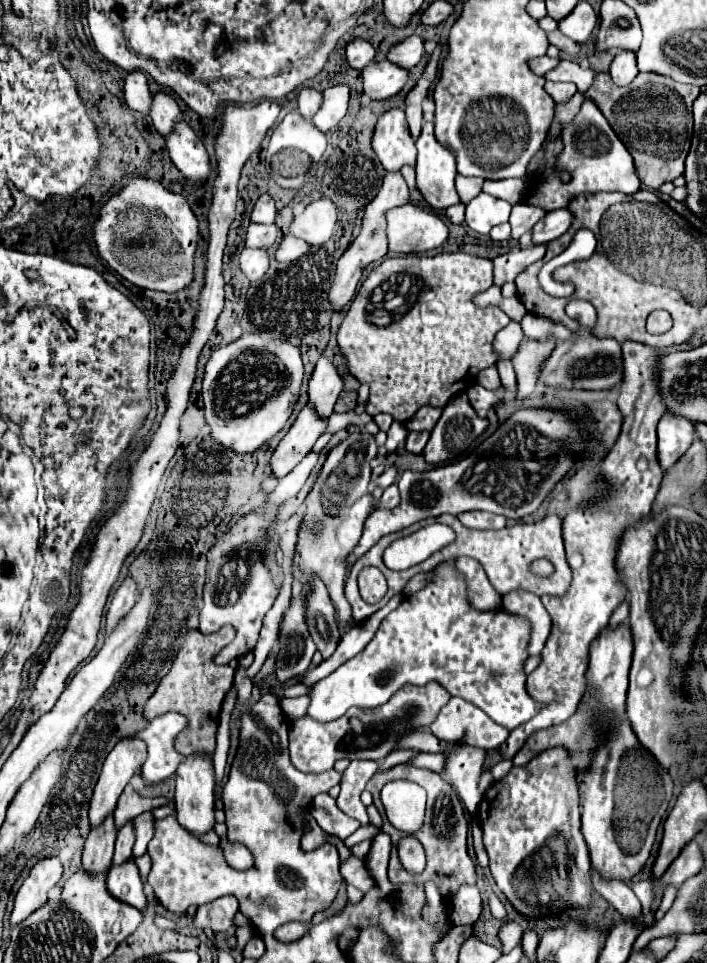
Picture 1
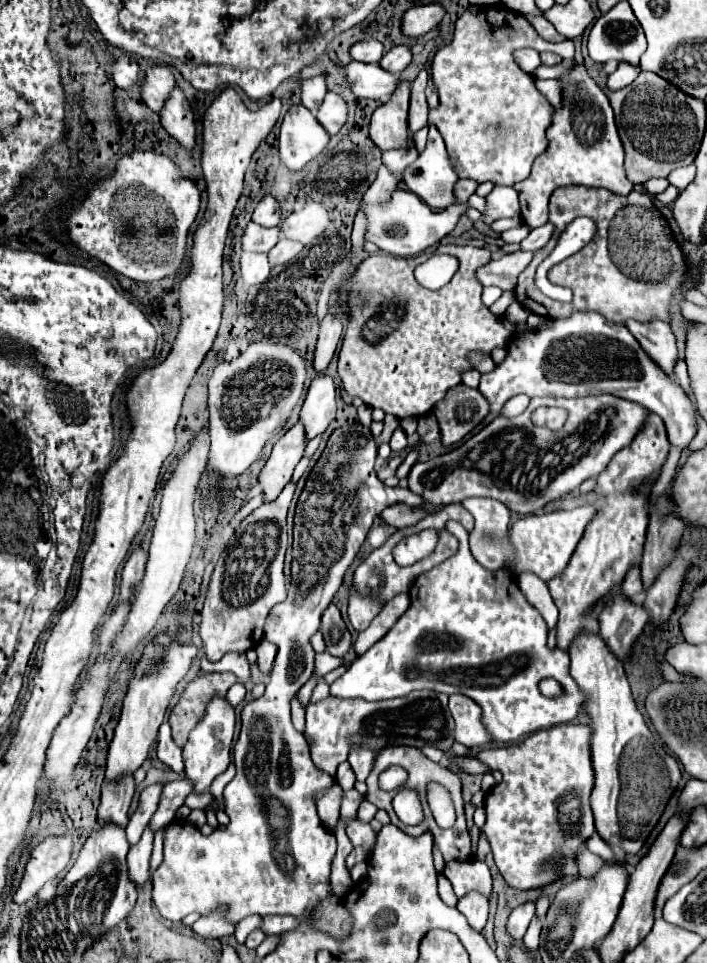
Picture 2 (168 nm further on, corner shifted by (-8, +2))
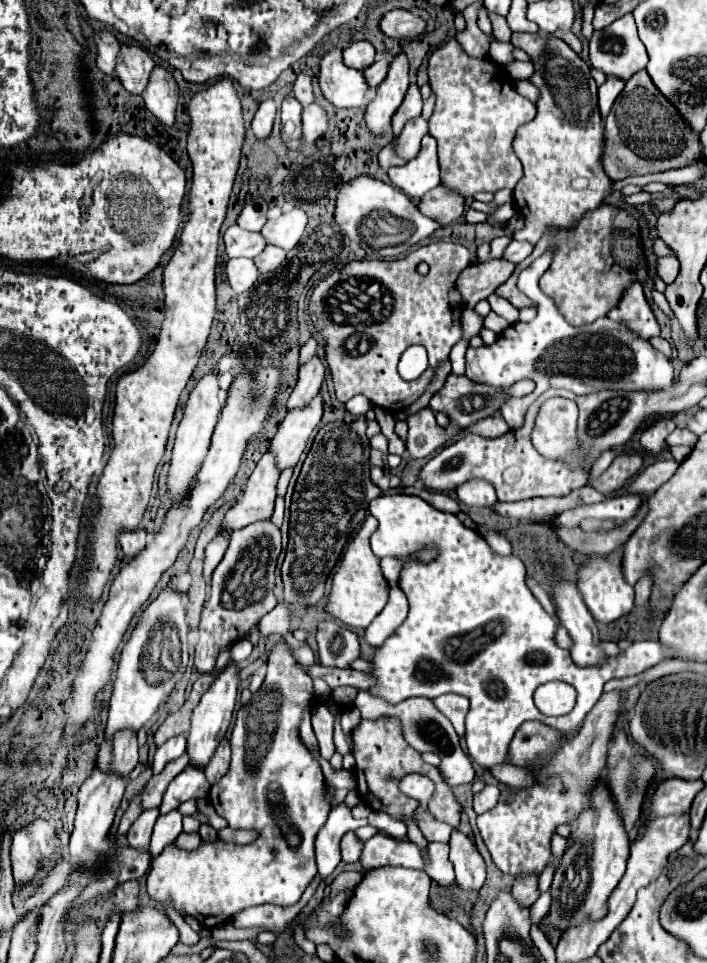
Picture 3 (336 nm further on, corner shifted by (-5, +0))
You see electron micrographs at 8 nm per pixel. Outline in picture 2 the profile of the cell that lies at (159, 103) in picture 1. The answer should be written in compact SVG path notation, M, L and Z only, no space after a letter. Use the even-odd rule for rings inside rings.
M157 64L145 72L145 78L141 82L141 96L143 102L153 110L161 112L167 98L171 96L175 88L175 78L171 74L171 68L165 64Z

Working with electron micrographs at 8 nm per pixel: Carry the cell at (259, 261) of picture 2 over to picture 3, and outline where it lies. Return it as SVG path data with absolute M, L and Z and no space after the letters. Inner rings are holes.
M246 258L228 260L226 270L228 270L228 282L236 294L242 294L248 288L252 288L256 278L258 278L256 264L252 260L246 260Z

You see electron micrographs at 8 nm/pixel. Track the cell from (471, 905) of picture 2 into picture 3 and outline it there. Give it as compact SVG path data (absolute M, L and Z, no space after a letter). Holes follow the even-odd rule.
M454 830L450 836L450 862L456 870L456 882L462 890L474 890L478 892L486 878L486 864L476 850L474 842L462 834L460 830Z

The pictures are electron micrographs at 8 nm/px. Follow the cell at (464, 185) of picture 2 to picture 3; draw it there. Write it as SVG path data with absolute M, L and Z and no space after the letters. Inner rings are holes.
M438 186L420 198L418 210L424 216L438 220L442 226L446 226L464 214L464 198Z

